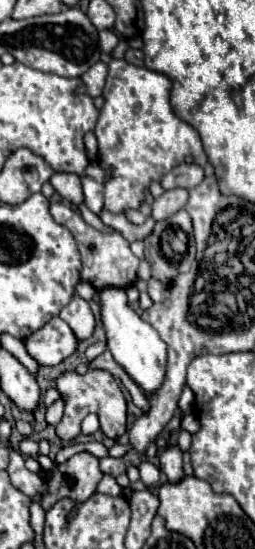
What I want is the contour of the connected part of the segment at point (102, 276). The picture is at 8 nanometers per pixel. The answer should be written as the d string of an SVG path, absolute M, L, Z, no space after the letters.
M52 202L50 204L50 214L52 218L66 226L76 242L78 242L78 250L80 250L80 256L82 256L82 278L84 280L92 280L94 288L106 288L106 286L118 286L118 288L130 288L134 282L136 282L136 270L138 270L138 264L140 260L132 254L130 246L128 246L128 240L122 236L122 234L104 234L104 232L98 232L94 230L90 224L86 224L82 220L82 216L78 212L74 212L70 206L62 204L62 202Z

